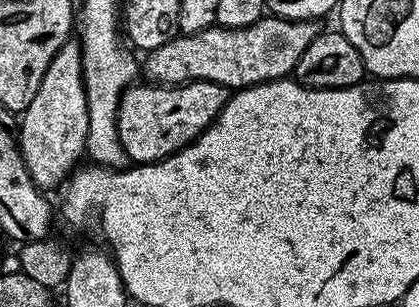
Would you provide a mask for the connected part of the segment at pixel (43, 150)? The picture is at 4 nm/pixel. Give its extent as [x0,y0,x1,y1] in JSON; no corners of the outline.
[17,40,89,192]

